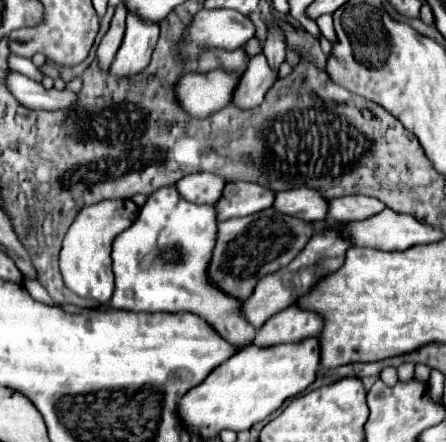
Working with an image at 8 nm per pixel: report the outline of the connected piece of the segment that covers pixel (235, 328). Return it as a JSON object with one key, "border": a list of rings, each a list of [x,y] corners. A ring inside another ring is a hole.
{"border":[[[166,186],[154,192],[140,208],[130,228],[120,232],[112,242],[112,260],[116,292],[104,308],[138,310],[138,312],[194,312],[210,322],[218,334],[234,348],[242,350],[254,340],[254,326],[240,316],[240,300],[220,296],[206,284],[206,260],[214,248],[214,208],[182,200],[176,188]]]}

